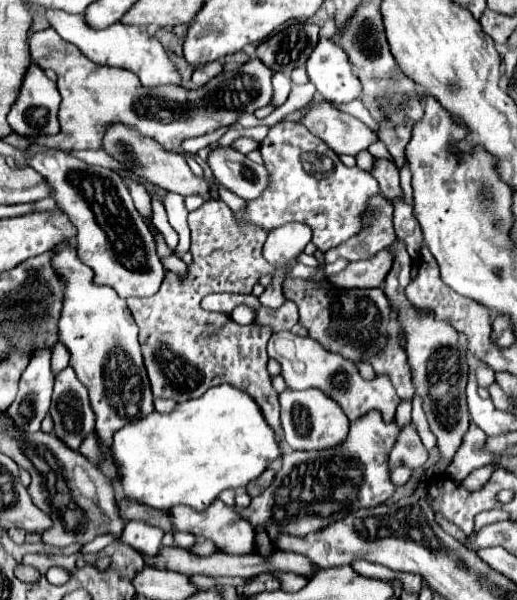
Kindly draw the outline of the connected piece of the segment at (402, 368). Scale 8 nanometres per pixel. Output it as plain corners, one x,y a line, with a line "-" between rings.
396,333
388,337
384,351
380,351
380,355
374,355
370,359
370,363
374,365
374,371
378,375
390,377
400,399
412,399
414,397
414,385
410,379
408,363
406,363
406,353
400,347
400,339

